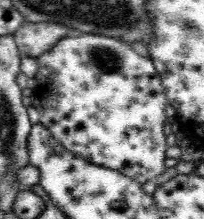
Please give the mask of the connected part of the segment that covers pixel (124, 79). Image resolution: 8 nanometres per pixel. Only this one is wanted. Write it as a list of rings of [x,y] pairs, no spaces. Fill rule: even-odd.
[[[76,34],[76,36],[68,36],[68,38],[62,38],[58,44],[54,44],[52,50],[44,52],[42,56],[38,56],[38,64],[40,64],[40,70],[38,70],[38,84],[40,88],[44,88],[46,92],[50,92],[50,98],[46,98],[46,110],[40,110],[40,122],[50,130],[50,134],[60,140],[64,144],[64,148],[68,148],[70,152],[74,152],[76,156],[82,156],[98,166],[104,166],[104,168],[110,168],[110,170],[118,170],[126,176],[130,176],[132,180],[140,182],[140,184],[146,184],[148,180],[154,180],[158,174],[162,174],[166,168],[164,168],[164,160],[166,160],[166,136],[162,132],[162,126],[164,126],[164,110],[168,106],[168,98],[164,94],[164,86],[162,86],[162,80],[160,80],[160,74],[154,66],[152,60],[136,54],[128,42],[122,42],[118,38],[110,38],[110,36],[96,36],[96,34]]]

